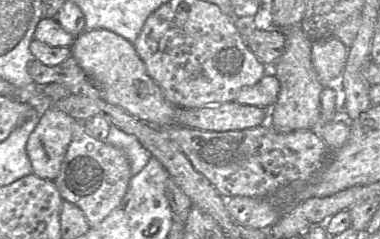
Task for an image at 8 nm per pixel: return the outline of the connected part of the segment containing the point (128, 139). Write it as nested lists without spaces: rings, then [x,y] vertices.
[[[111,125],[106,141],[121,149],[128,158],[132,175],[138,174],[148,163],[152,154],[133,135]]]

